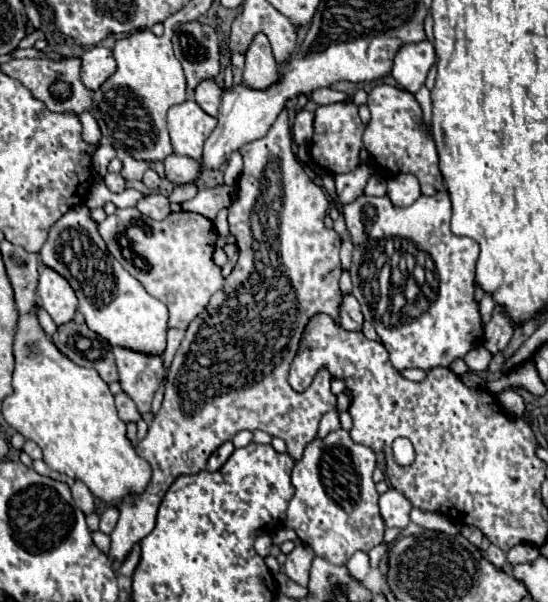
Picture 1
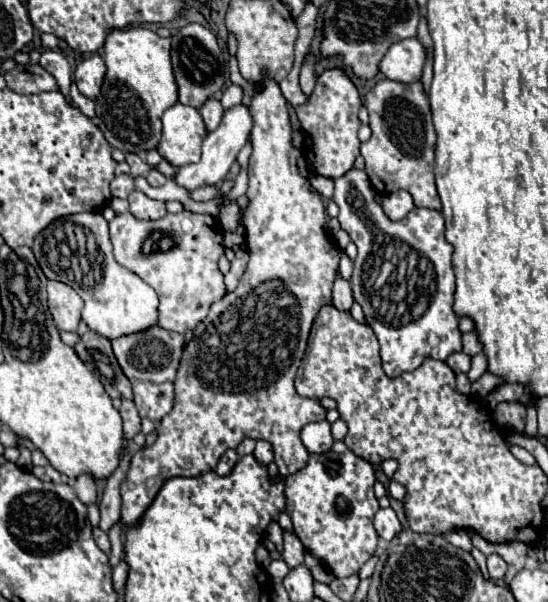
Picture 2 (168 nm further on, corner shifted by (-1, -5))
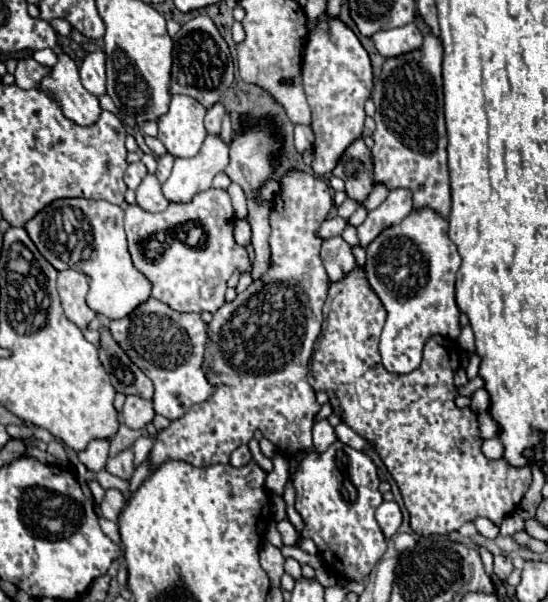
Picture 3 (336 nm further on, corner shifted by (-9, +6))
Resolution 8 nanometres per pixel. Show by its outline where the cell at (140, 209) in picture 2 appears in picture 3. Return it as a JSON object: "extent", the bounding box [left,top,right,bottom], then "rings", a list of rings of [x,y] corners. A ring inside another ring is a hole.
{"extent":[137,174,169,212],"rings":[[[147,174],[143,178],[143,182],[139,184],[137,204],[147,212],[161,212],[169,206],[169,202],[165,200],[165,196],[161,192],[161,182],[153,174]]]}

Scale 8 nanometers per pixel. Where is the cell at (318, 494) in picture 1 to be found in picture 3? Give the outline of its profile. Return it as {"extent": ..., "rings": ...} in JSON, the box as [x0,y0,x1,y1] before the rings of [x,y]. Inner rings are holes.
{"extent":[293,440,387,582],"rings":[[[337,440],[323,454],[311,452],[303,458],[293,484],[295,510],[305,524],[303,536],[315,542],[325,570],[333,576],[347,576],[349,582],[365,582],[387,550],[385,536],[375,520],[375,510],[383,498],[371,458]]]}

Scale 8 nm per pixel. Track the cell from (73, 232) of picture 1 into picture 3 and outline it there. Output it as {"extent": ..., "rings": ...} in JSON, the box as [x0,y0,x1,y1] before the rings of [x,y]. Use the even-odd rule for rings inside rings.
{"extent":[23,198,151,320],"rings":[[[65,198],[37,212],[23,228],[55,270],[73,268],[89,276],[87,306],[109,320],[119,320],[131,314],[141,302],[149,298],[151,282],[131,262],[123,232],[123,210],[119,206],[107,200]],[[73,214],[79,222],[67,218]],[[77,230],[81,230],[81,238]],[[87,246],[91,246],[91,250],[87,250]]]}

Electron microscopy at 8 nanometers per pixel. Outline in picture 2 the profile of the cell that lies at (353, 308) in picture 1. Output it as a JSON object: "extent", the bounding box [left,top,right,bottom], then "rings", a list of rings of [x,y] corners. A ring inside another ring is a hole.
{"extent":[333,277,353,311],"rings":[[[337,277],[335,285],[333,285],[333,305],[339,311],[351,311],[353,305],[353,293],[351,293],[351,285],[349,281]]]}

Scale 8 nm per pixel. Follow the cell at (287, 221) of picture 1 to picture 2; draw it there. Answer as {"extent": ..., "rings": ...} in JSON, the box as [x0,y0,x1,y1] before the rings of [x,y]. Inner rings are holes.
{"extent":[121,75,341,529],"rings":[[[263,75],[261,81],[259,81],[259,89],[257,93],[253,95],[251,99],[251,113],[253,113],[253,131],[251,131],[251,145],[253,145],[253,153],[249,157],[249,189],[247,189],[247,205],[241,209],[241,225],[245,227],[245,245],[247,245],[247,251],[249,251],[249,263],[247,263],[247,269],[243,273],[243,277],[239,279],[239,285],[235,291],[231,293],[225,293],[225,297],[221,297],[219,301],[215,301],[209,309],[209,315],[195,327],[193,331],[193,339],[185,345],[185,351],[183,351],[183,357],[179,361],[179,371],[177,371],[177,377],[175,377],[175,407],[161,419],[159,427],[157,427],[157,441],[149,447],[143,447],[139,451],[133,453],[133,459],[131,459],[131,467],[129,467],[129,473],[127,473],[127,479],[121,483],[121,497],[123,497],[123,507],[121,507],[121,525],[127,529],[127,527],[135,527],[141,517],[145,515],[147,507],[151,507],[153,499],[157,497],[159,489],[165,485],[167,479],[171,477],[197,477],[197,475],[203,475],[203,473],[209,473],[215,469],[219,457],[227,451],[227,449],[237,449],[237,445],[245,439],[245,437],[251,437],[251,439],[265,439],[273,445],[273,453],[275,453],[275,463],[279,467],[279,475],[287,477],[299,469],[303,469],[307,465],[307,459],[309,459],[309,451],[303,447],[301,443],[301,429],[307,425],[307,423],[313,423],[313,421],[323,421],[327,411],[325,407],[319,403],[319,399],[307,399],[307,397],[299,397],[295,387],[293,387],[293,379],[295,379],[295,373],[297,373],[297,367],[299,367],[299,361],[301,357],[305,355],[305,347],[307,347],[307,335],[309,335],[309,329],[311,329],[311,323],[317,315],[317,311],[325,305],[331,305],[331,291],[333,291],[333,283],[335,279],[339,277],[339,259],[341,259],[341,253],[339,253],[339,247],[337,243],[329,237],[327,229],[325,229],[325,207],[323,207],[323,199],[321,195],[311,187],[311,183],[299,173],[297,169],[297,157],[301,155],[301,151],[293,145],[291,137],[293,137],[293,129],[291,129],[291,119],[289,119],[289,111],[287,111],[287,101],[277,85],[275,79],[271,79],[271,75]]]}

